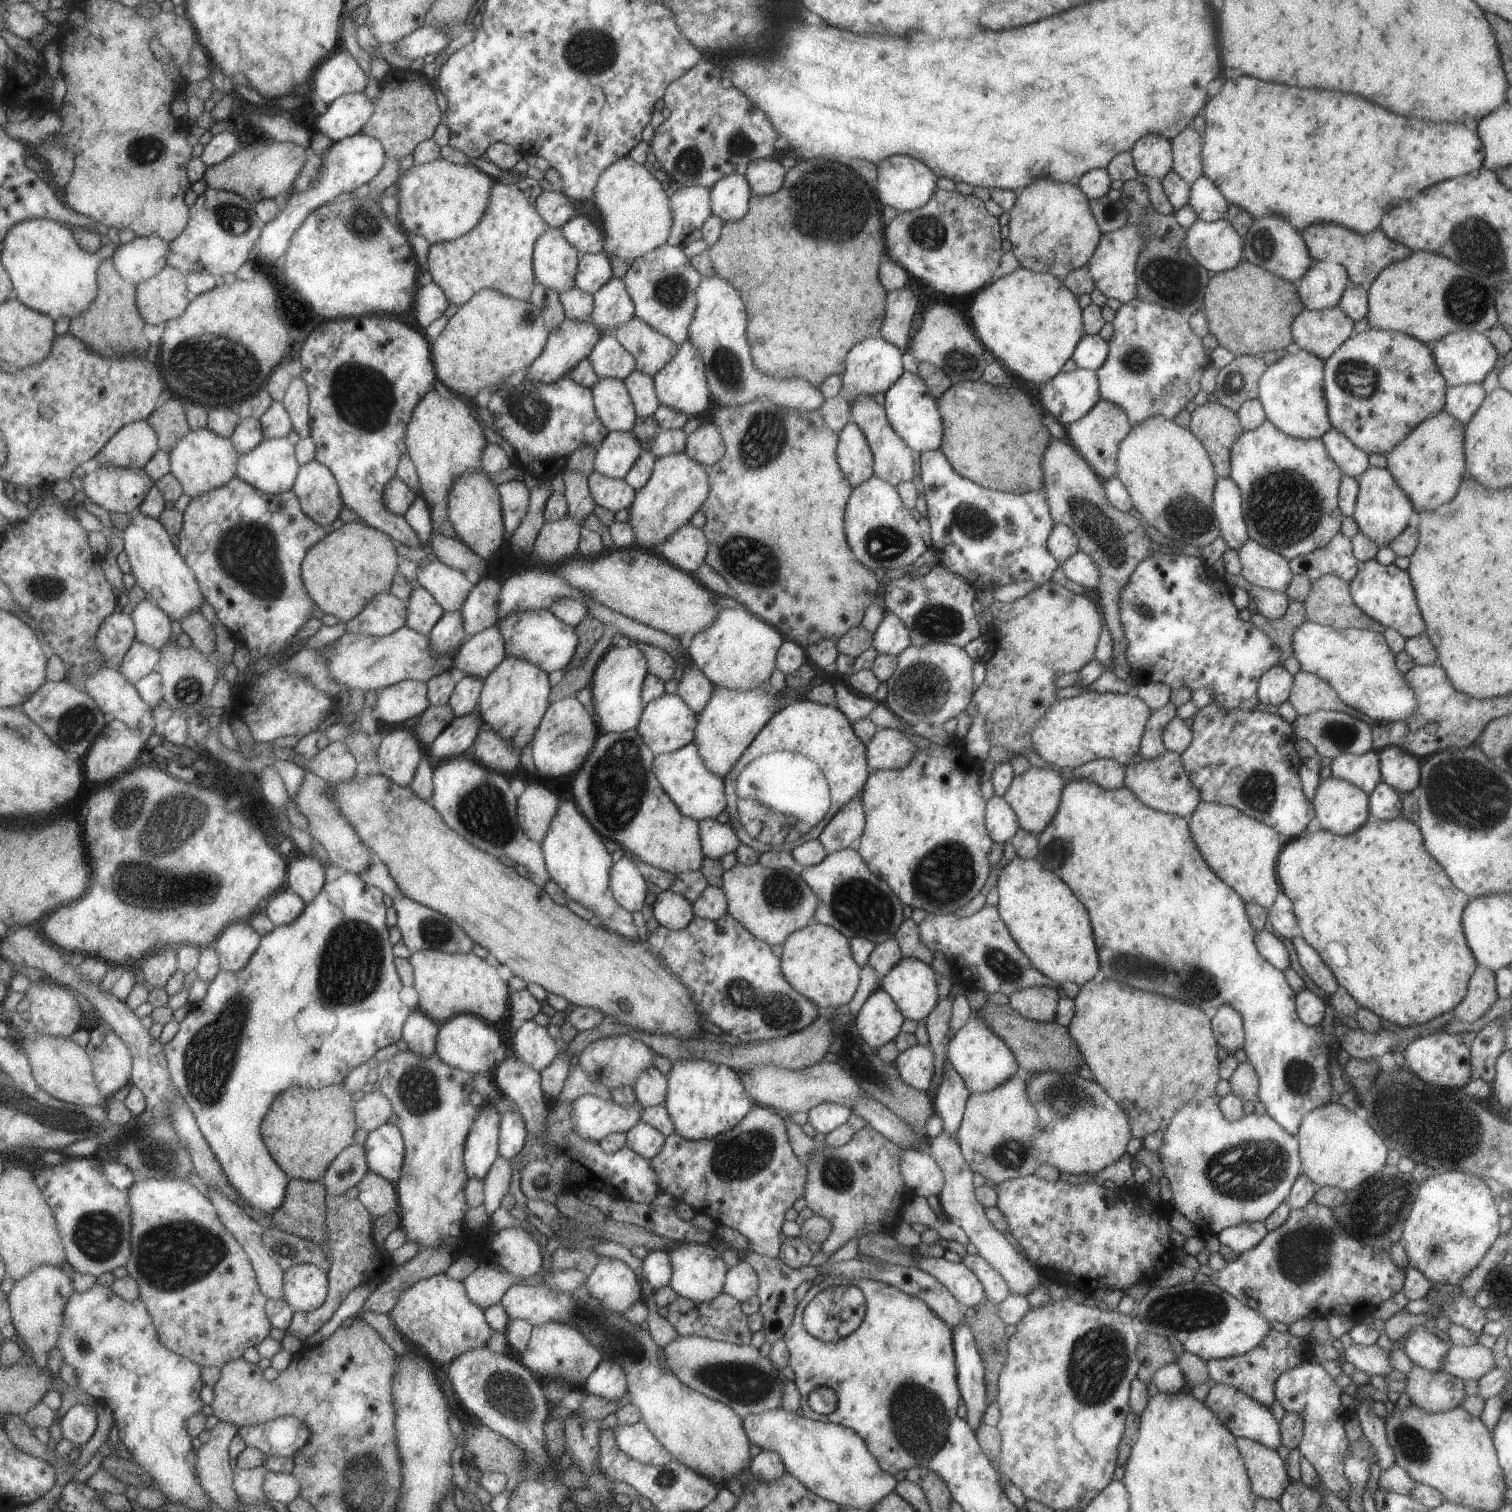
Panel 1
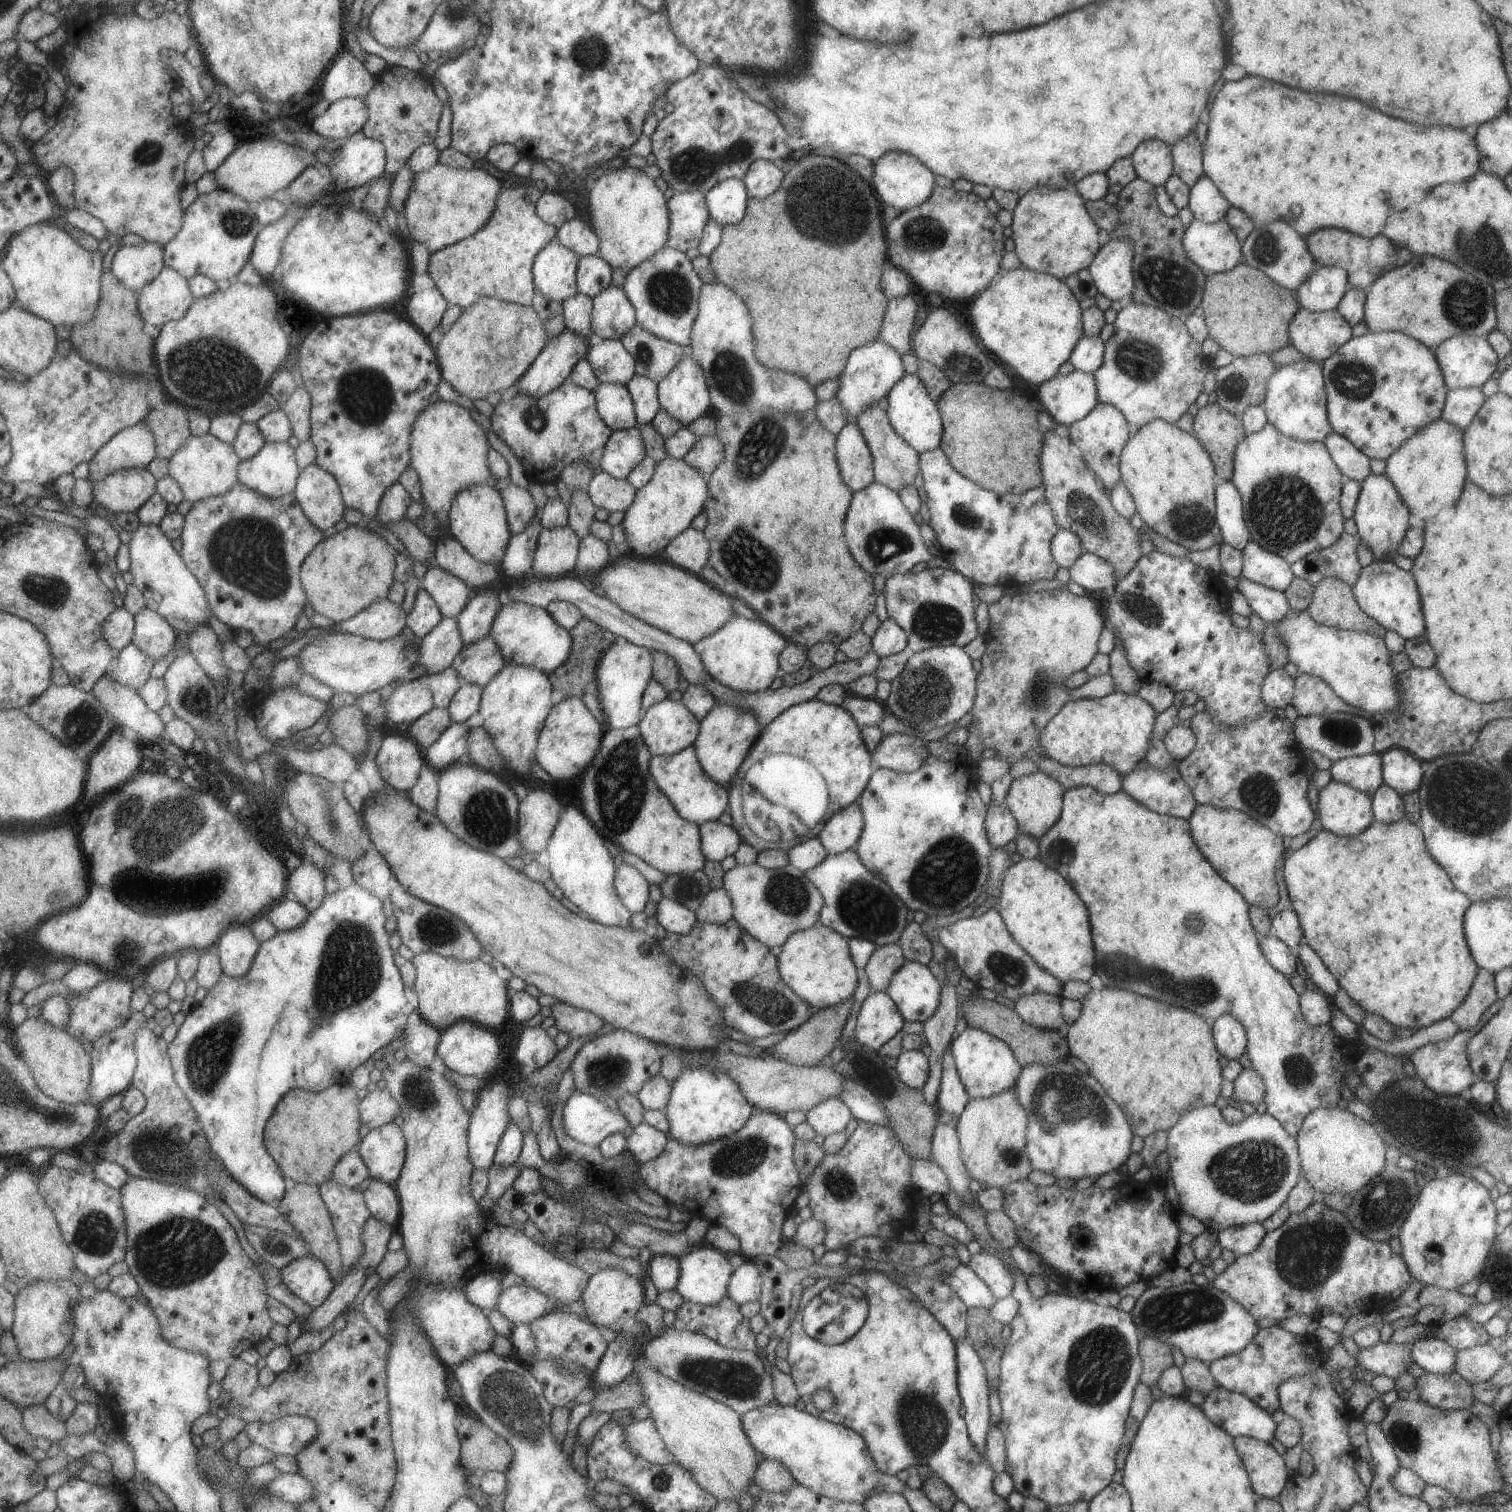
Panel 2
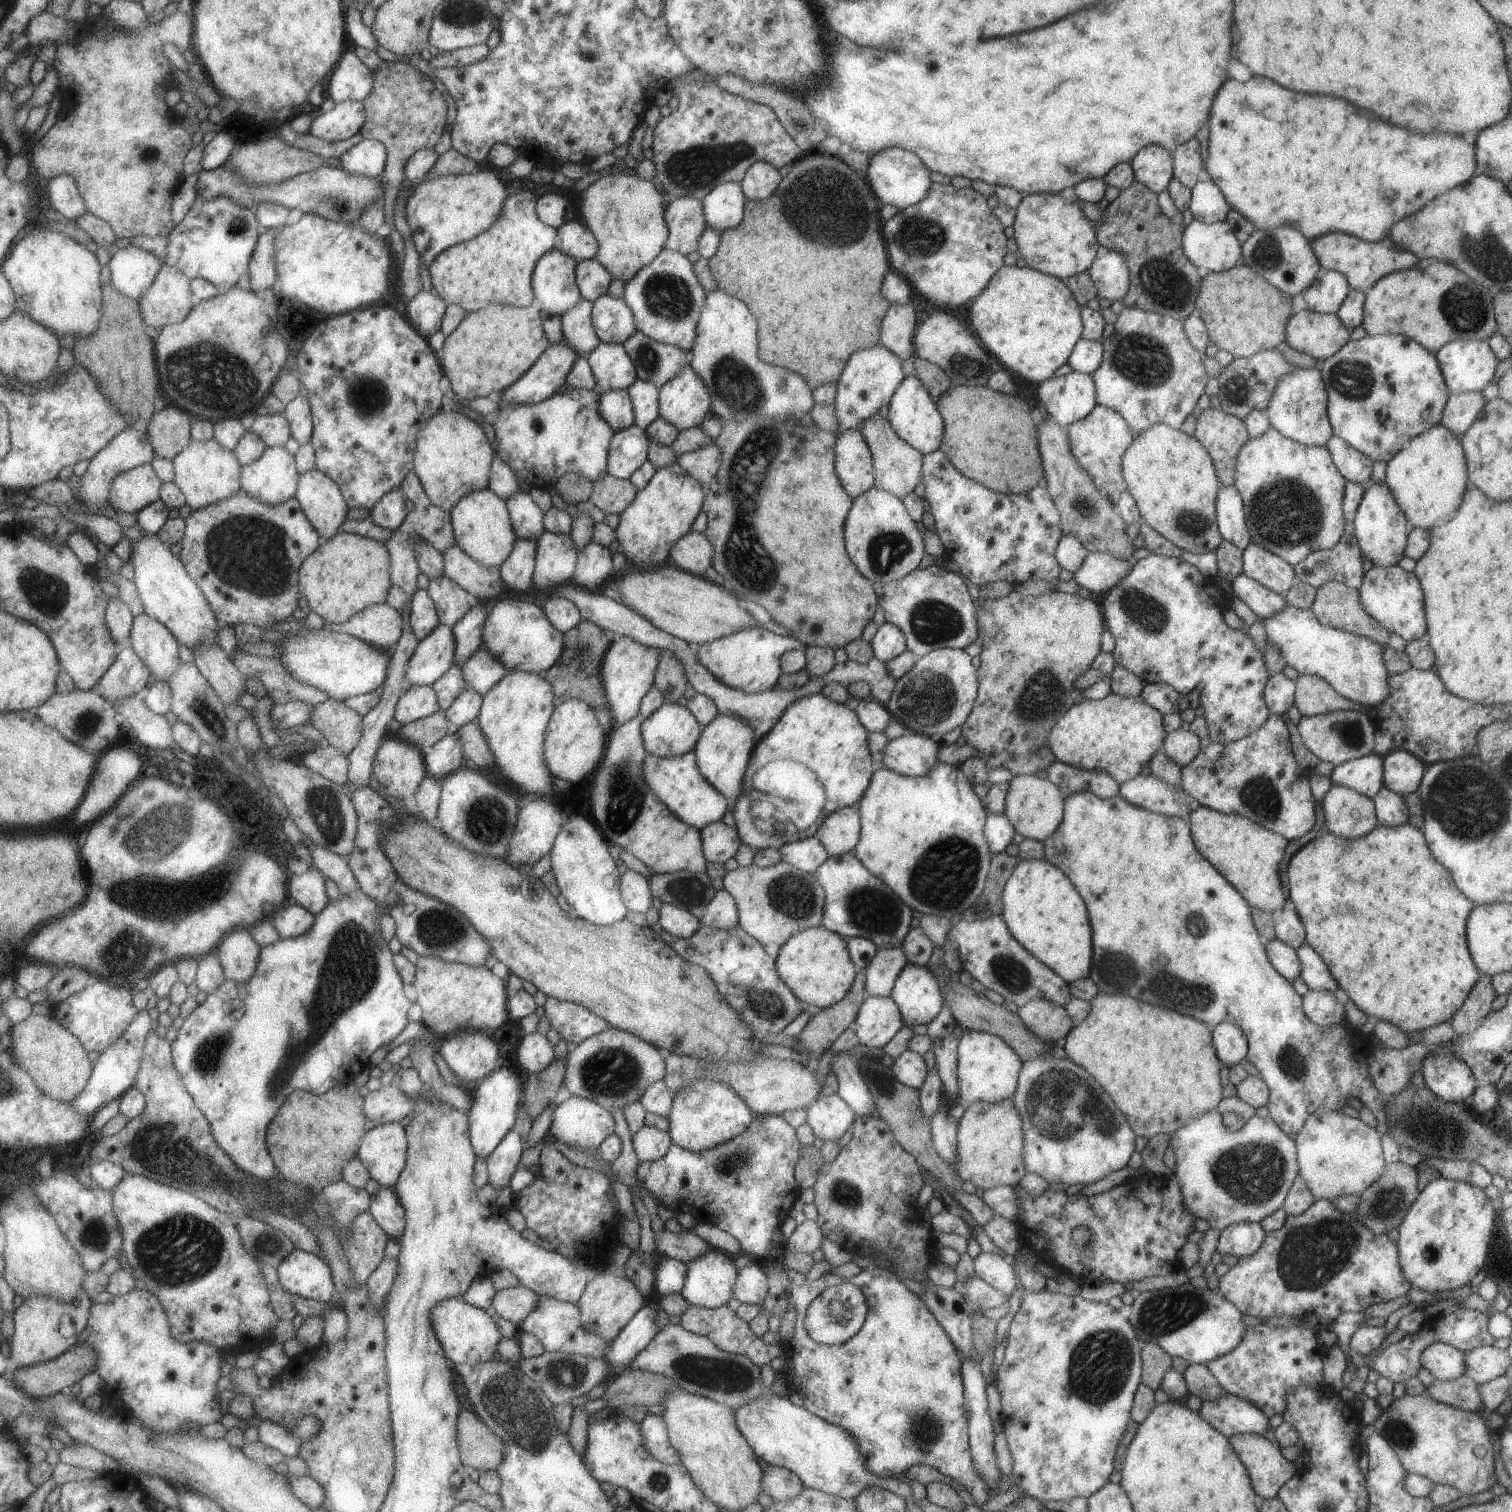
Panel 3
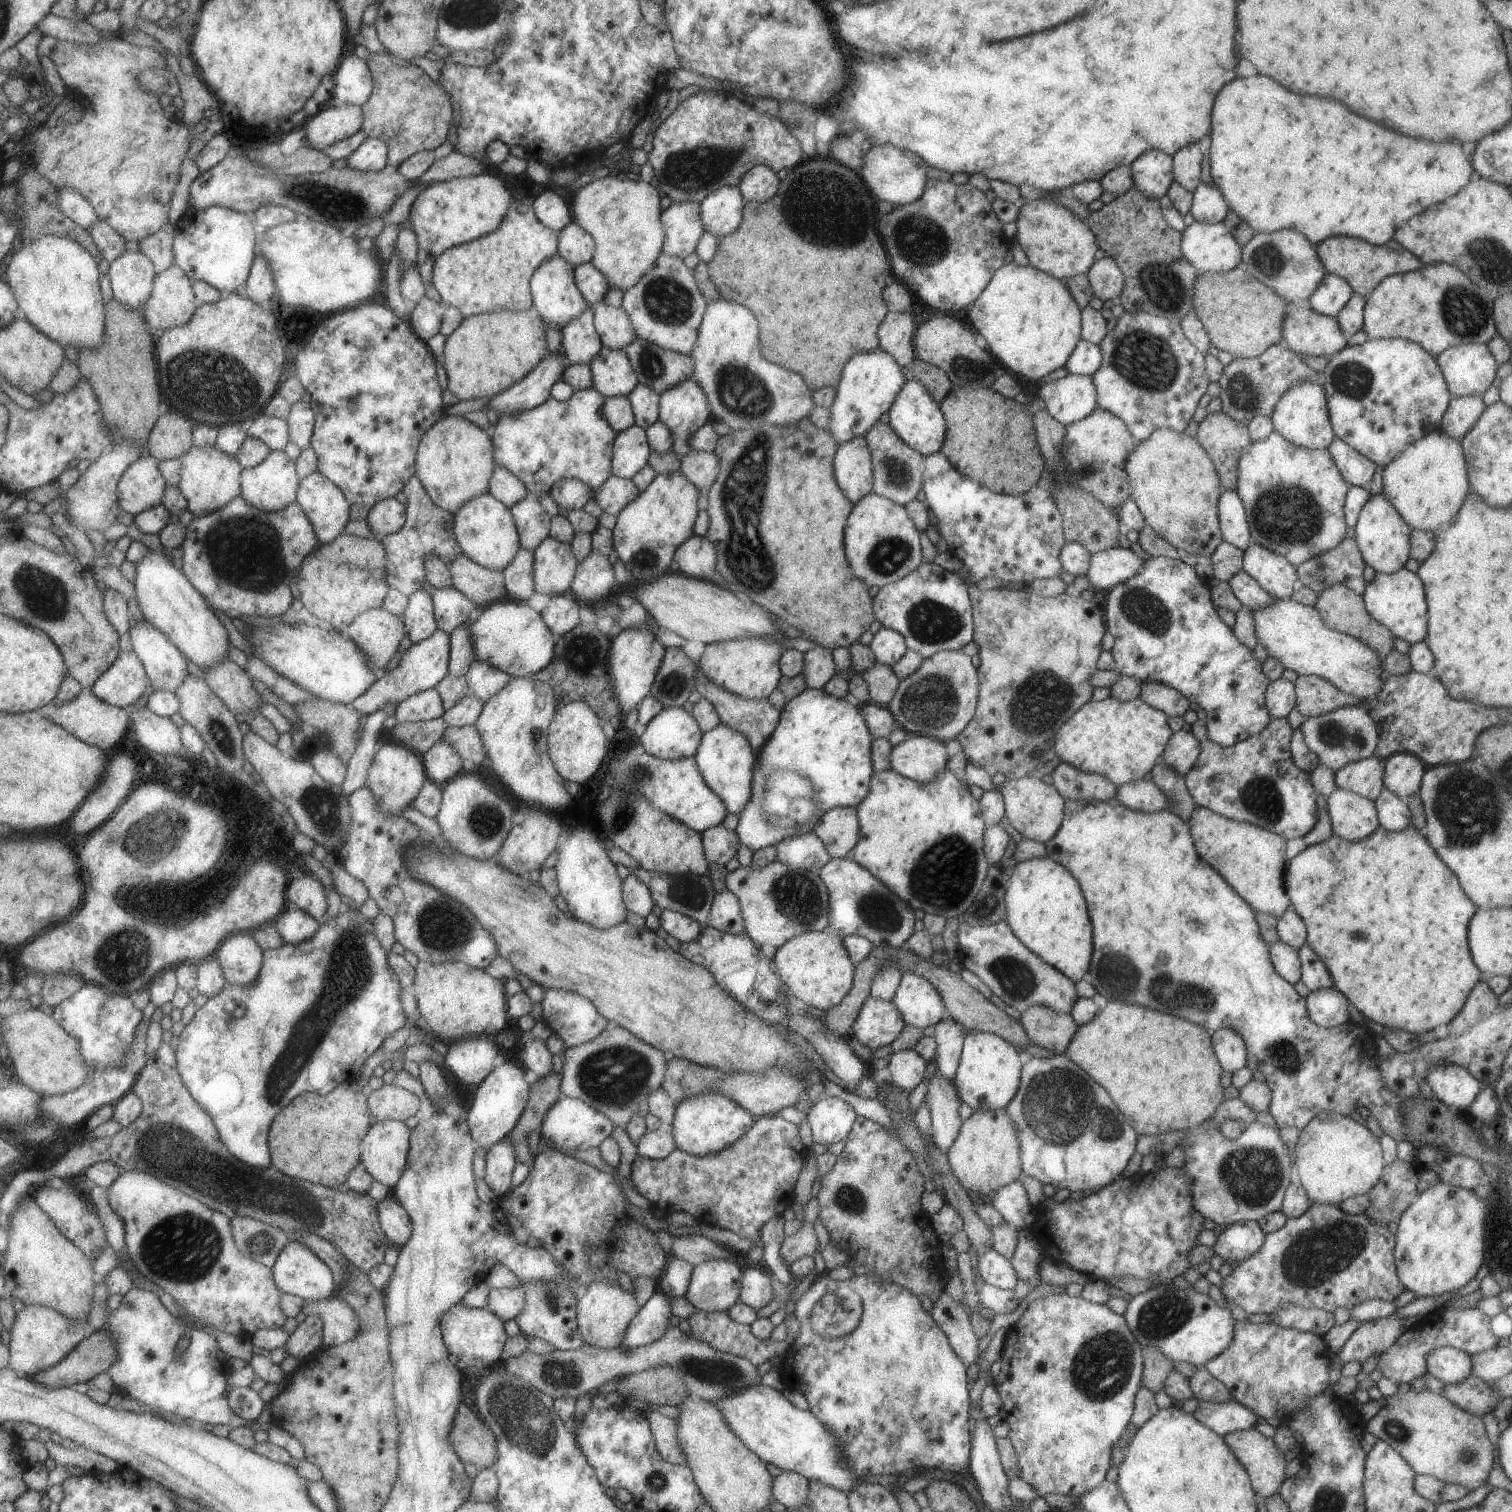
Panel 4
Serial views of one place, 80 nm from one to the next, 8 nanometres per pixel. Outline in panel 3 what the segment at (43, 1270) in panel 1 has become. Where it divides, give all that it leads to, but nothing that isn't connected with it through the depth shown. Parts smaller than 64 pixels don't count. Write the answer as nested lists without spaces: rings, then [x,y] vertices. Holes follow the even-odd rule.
[[[86,1290],[80,1294],[75,1303],[64,1303],[49,1296],[34,1296],[23,1299],[22,1302],[14,1310],[16,1333],[10,1340],[12,1349],[9,1356],[15,1364],[15,1370],[48,1363],[75,1347],[81,1334],[88,1330],[90,1312],[94,1304]]]

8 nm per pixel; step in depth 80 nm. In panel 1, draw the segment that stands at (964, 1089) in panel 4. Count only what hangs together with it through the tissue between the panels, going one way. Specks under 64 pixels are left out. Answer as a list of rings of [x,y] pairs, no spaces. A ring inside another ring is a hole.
[[[975,1014],[971,1015],[949,1041],[946,1060],[963,1079],[969,1093],[989,1092],[1020,1072],[1007,1045]]]

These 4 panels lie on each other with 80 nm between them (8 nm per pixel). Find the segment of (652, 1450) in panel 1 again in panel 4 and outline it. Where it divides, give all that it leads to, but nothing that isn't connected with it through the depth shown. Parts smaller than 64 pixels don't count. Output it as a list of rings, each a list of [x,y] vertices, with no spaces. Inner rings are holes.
[[[657,1411],[645,1413],[649,1428],[653,1435],[656,1451],[663,1460],[674,1465],[685,1465],[685,1455],[676,1437],[677,1423],[674,1418],[668,1418]]]

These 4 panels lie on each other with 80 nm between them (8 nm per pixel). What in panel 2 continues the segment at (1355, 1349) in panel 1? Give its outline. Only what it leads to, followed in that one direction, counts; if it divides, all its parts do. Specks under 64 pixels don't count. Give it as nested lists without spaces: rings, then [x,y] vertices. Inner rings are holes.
[[[1379,1342],[1371,1348],[1359,1349],[1356,1357],[1357,1371],[1369,1370],[1373,1374],[1396,1377],[1407,1372],[1407,1365],[1412,1362],[1410,1348],[1412,1342],[1395,1343]]]

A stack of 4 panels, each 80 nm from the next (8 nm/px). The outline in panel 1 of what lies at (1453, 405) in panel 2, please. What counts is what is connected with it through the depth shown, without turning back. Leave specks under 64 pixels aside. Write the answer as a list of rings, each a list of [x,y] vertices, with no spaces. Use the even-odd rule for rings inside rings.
[[[1481,383],[1446,387],[1444,411],[1462,425],[1466,425],[1483,402],[1485,395]]]

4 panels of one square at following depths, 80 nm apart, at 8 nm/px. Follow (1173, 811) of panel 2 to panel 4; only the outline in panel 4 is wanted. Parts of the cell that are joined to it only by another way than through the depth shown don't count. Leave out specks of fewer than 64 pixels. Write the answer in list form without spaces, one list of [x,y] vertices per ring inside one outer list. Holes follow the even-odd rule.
[[[1139,779],[1117,787],[1115,798],[1131,810],[1156,813],[1167,809],[1167,799],[1153,781]]]

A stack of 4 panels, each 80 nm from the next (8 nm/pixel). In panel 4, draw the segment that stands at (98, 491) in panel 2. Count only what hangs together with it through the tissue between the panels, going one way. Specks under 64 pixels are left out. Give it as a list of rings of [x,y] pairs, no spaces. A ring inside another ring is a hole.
[[[149,453],[145,454],[128,468],[119,483],[121,510],[137,516],[163,505],[168,486],[160,461]]]

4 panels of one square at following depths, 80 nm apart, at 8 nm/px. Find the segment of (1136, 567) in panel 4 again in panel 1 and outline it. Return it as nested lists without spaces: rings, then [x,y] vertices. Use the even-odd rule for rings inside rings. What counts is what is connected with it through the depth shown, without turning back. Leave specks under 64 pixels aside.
[[[1077,551],[1060,566],[1069,580],[1081,585],[1083,589],[1097,590],[1100,583],[1100,572],[1095,561],[1088,554]]]

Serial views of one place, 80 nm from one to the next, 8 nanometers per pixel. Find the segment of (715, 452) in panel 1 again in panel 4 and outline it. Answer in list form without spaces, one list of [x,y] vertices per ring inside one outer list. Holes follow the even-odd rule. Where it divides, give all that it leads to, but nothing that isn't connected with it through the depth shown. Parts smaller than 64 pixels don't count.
[[[691,451],[680,458],[680,473],[700,493],[706,493],[719,472],[713,451]]]

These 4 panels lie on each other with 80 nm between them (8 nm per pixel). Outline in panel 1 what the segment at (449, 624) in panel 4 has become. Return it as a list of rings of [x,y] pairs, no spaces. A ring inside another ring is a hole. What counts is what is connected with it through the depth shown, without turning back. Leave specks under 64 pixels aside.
[[[435,560],[420,568],[418,582],[436,596],[446,612],[460,611],[474,589],[475,578]]]

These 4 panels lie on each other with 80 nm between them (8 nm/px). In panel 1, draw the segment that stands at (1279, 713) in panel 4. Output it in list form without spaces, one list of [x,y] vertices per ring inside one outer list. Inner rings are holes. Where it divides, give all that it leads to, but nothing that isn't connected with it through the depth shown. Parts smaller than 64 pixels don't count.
[[[1281,665],[1268,668],[1258,680],[1256,695],[1261,704],[1278,707],[1288,700],[1292,687],[1292,676]]]

